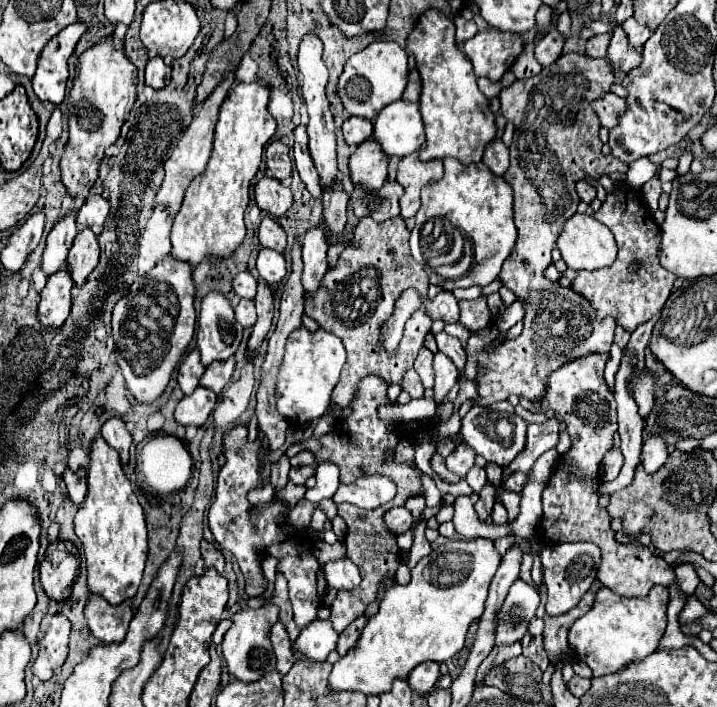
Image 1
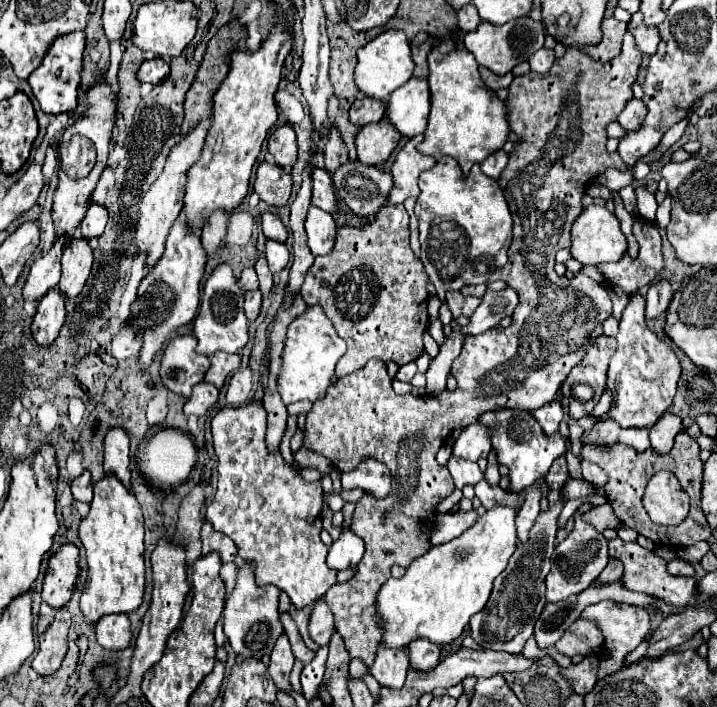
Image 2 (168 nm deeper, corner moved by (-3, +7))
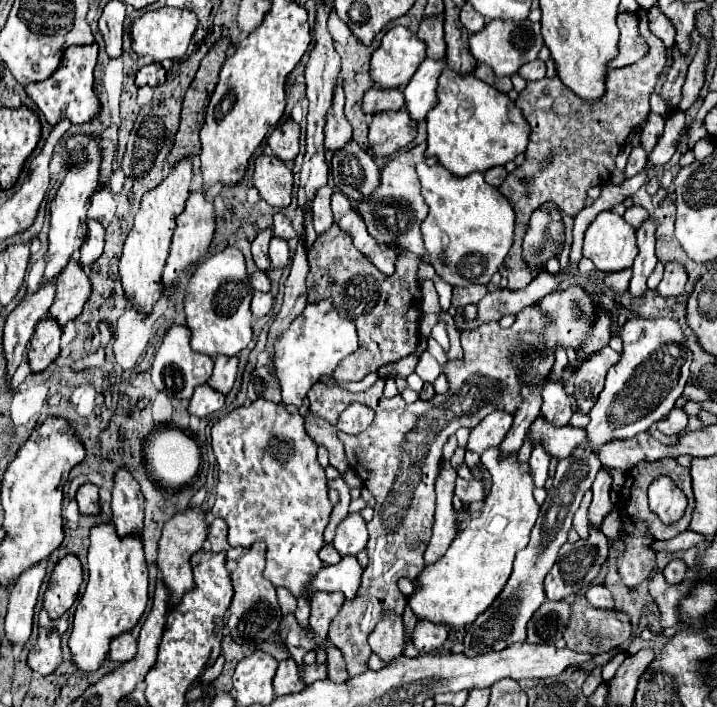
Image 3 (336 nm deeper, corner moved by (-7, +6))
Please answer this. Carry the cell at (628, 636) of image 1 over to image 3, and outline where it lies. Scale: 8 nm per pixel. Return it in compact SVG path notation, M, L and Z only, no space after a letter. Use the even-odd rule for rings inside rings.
M590 585L586 591L586 599L598 609L612 609L614 607L612 595L604 585Z

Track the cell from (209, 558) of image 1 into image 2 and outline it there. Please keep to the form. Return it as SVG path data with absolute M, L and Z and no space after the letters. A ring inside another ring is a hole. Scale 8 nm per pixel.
M204 522L204 526L202 526L202 554L208 554L208 552L218 552L222 562L232 562L236 558L234 542L228 536L216 532L210 522Z

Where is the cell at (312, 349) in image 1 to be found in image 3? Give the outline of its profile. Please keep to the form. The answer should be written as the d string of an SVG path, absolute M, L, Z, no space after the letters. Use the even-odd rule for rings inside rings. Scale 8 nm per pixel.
M324 299L318 303L308 303L304 313L300 313L292 325L282 331L276 337L274 343L274 369L280 379L282 387L282 403L284 405L296 405L300 407L302 401L306 399L308 389L320 381L322 377L332 377L334 379L334 369L336 365L356 351L358 347L358 335L356 335L356 325L352 319L340 317L336 311L332 299Z

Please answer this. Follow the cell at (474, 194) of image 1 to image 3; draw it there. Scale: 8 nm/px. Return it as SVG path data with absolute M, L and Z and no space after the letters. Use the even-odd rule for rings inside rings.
M426 163L418 165L418 177L422 183L422 195L430 207L426 221L422 223L422 239L430 257L430 265L436 269L436 275L442 277L452 287L480 283L486 285L490 277L498 271L504 257L510 251L514 239L514 211L508 199L500 191L484 181L482 173L470 173L466 177L456 177L440 163L428 167Z

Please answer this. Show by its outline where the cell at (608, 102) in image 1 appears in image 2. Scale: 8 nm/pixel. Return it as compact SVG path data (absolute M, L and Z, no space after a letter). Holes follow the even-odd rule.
M632 98L628 100L628 106L624 106L624 110L620 112L620 118L618 118L618 124L624 128L624 130L636 130L636 126L642 124L646 116L646 106L642 100L638 98Z

